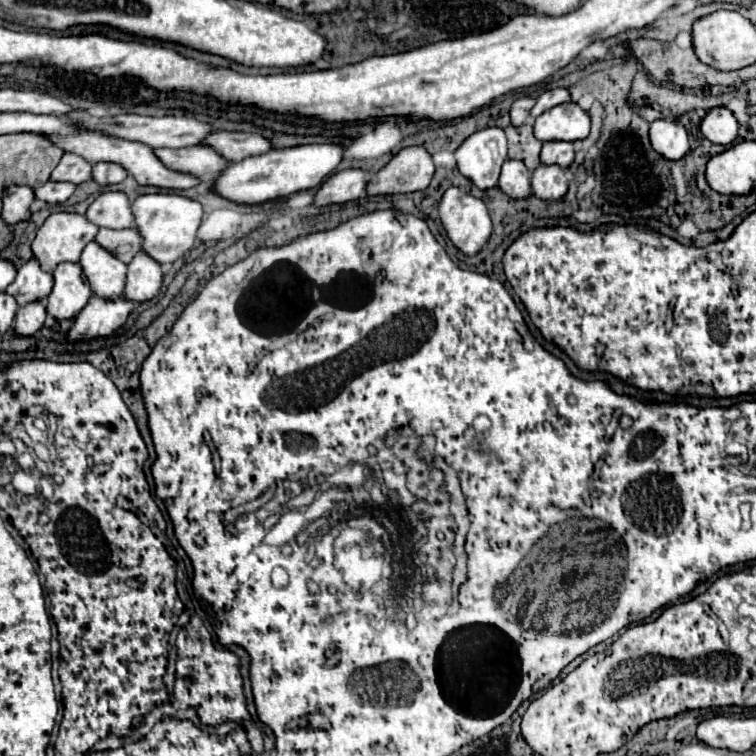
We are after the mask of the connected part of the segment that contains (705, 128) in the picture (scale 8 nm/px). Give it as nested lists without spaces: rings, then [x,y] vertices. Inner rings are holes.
[[[714,107],[702,119],[702,135],[716,145],[730,145],[738,137],[738,121],[726,107]]]

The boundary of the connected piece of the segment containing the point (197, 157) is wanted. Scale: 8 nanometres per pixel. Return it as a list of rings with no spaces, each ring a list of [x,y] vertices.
[[[194,145],[184,149],[154,149],[154,155],[172,171],[188,173],[202,179],[206,173],[218,175],[226,165],[230,165],[224,157],[214,153],[214,149],[206,145]]]

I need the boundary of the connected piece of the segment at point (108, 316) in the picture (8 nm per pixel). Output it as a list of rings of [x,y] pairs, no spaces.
[[[96,295],[90,297],[88,305],[76,317],[74,325],[68,331],[68,341],[90,341],[94,337],[108,337],[120,329],[132,311],[132,303],[124,297],[116,301],[106,301]]]

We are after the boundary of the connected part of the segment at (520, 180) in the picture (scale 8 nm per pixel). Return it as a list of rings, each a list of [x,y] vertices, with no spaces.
[[[506,161],[498,187],[512,199],[526,199],[532,195],[530,171],[522,165],[522,161]]]

